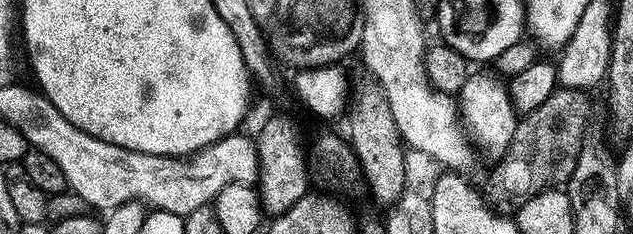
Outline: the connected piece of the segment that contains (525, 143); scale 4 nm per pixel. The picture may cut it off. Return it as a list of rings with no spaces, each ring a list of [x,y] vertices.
[[[556,88],[533,112],[516,121],[513,140],[503,157],[494,163],[487,183],[481,186],[481,197],[496,214],[514,215],[532,194],[543,190],[566,187],[573,176],[573,168],[582,152],[587,134],[587,121],[591,118],[588,91]]]

